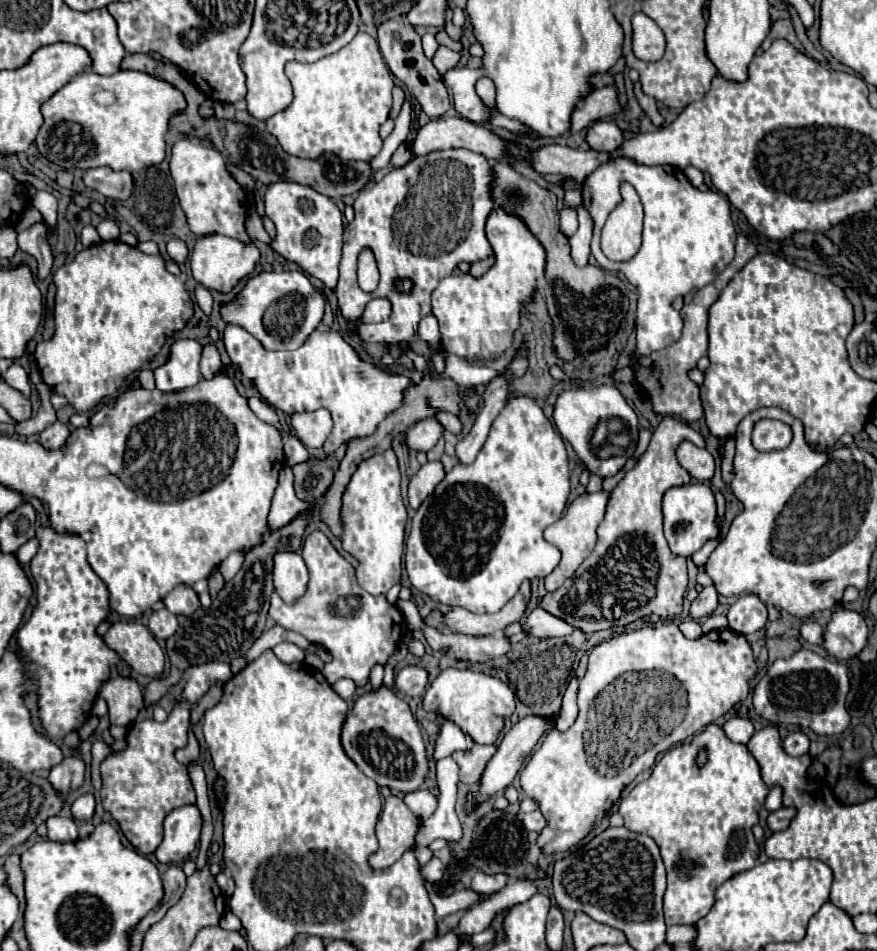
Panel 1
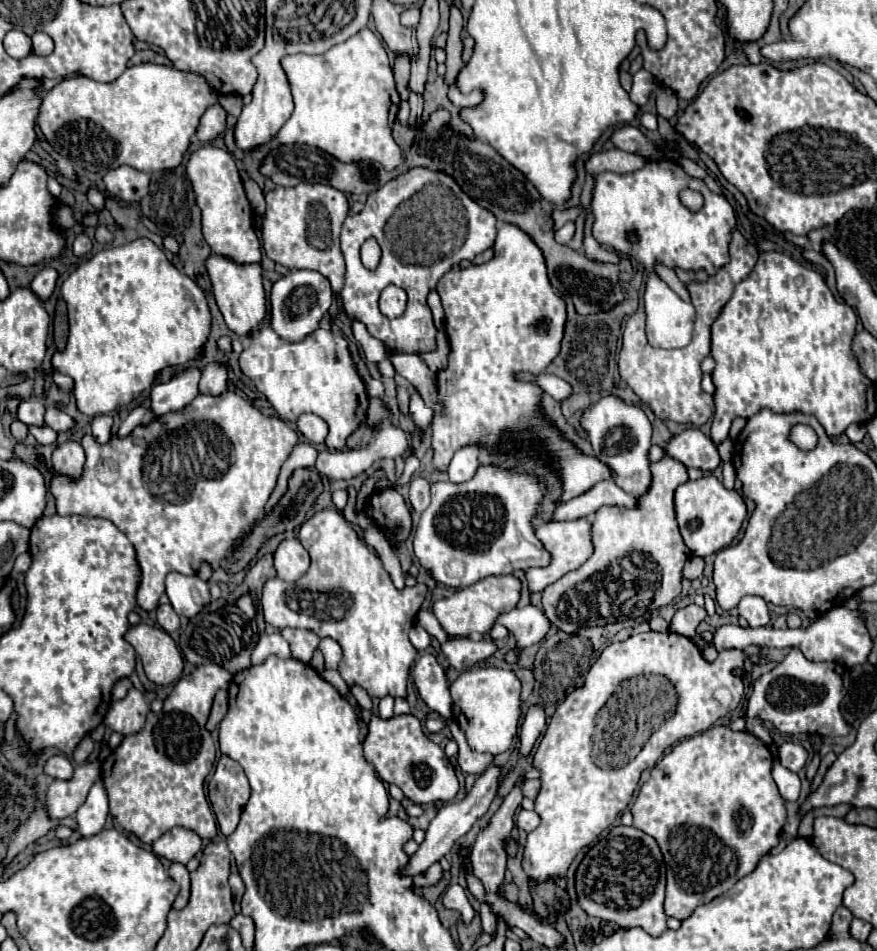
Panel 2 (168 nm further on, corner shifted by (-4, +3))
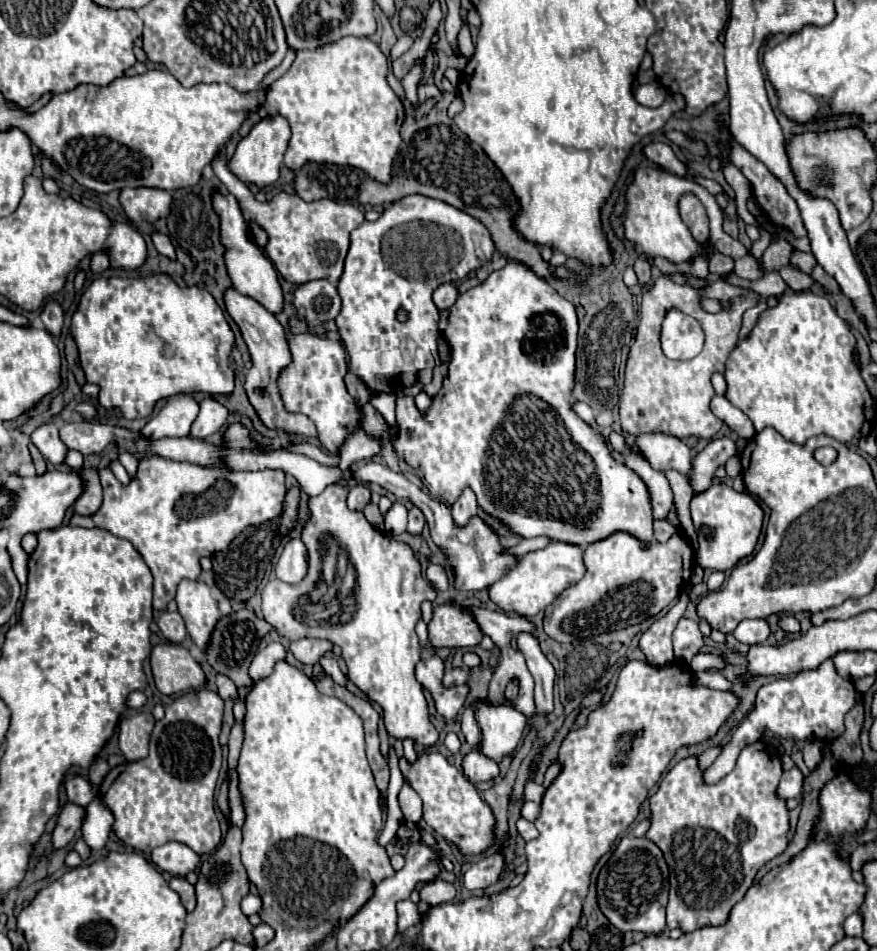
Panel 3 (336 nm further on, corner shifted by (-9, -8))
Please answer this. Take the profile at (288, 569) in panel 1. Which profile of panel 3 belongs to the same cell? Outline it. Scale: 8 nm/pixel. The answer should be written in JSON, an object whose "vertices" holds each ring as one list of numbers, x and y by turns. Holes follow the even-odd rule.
{"vertices":[[290,539,276,563,276,575,280,581,298,583,306,577,308,561,306,561,306,547,300,539]]}

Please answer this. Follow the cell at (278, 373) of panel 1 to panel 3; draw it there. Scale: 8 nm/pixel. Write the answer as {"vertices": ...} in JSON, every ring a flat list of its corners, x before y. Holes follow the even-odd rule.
{"vertices":[[312,333,288,335,288,343,292,351,292,363,280,373,278,379,282,401,288,411,308,415,316,423,320,443,330,453,338,453,346,437,356,431,362,417,358,405,354,403,344,385,346,351,340,341,320,339]]}

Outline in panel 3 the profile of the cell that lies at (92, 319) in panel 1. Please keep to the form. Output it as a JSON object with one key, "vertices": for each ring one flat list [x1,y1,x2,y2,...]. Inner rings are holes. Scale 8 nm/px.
{"vertices":[[168,275,146,279,98,277,82,295,70,331,78,345,86,381,100,385,100,405,120,409,126,419,148,417,160,399,180,393,230,395,234,391,234,373,228,367,234,333,224,311,206,289,178,287]]}

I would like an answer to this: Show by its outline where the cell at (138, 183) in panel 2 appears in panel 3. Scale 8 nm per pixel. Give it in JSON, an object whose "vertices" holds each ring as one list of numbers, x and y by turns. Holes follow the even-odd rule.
{"vertices":[[124,189,120,203,132,221,158,221,170,215,172,195,162,189]]}

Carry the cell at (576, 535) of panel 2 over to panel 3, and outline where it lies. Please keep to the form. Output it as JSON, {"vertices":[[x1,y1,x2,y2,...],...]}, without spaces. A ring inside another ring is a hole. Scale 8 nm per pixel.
{"vertices":[[558,541,550,543,548,547,528,553,520,563,510,569,500,581,488,587,490,599,506,613,518,613,522,617,532,617,538,611,544,611,566,587,578,583,584,573,584,561,582,561,582,549,578,545,562,545]]}

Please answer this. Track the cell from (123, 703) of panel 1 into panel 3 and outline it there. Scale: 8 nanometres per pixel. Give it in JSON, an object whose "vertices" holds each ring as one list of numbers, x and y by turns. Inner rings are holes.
{"vertices":[[138,711,120,723,120,749,128,761,140,761,148,757,148,741,150,733,154,729,154,717,152,713]]}

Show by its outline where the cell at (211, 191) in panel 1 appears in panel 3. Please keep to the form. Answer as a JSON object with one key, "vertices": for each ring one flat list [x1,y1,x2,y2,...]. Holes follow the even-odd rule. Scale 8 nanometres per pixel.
{"vertices":[[214,193,214,209,218,209,218,215,222,221,222,243,226,245,226,267,234,283,234,289,246,297,256,299,260,305,264,305,264,309,278,315,284,309,284,295,278,283,278,273,274,265,270,263,270,259,250,241,248,223,242,217,236,197,234,195,224,197,220,193]]}

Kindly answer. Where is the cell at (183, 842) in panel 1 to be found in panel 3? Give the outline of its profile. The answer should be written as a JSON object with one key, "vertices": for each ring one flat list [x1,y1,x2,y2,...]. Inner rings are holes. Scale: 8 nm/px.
{"vertices":[[176,841,156,847,152,851,150,859,160,871,166,871,166,873,172,873,178,877,186,877,190,871,196,869,196,865,200,861,200,857,190,847,176,843]]}

